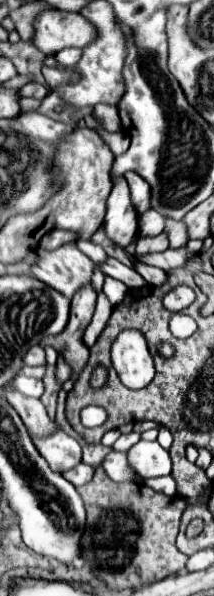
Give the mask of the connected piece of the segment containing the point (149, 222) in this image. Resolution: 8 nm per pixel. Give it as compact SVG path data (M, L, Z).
M145 211L139 215L139 235L157 235L165 227L165 217L159 211Z

